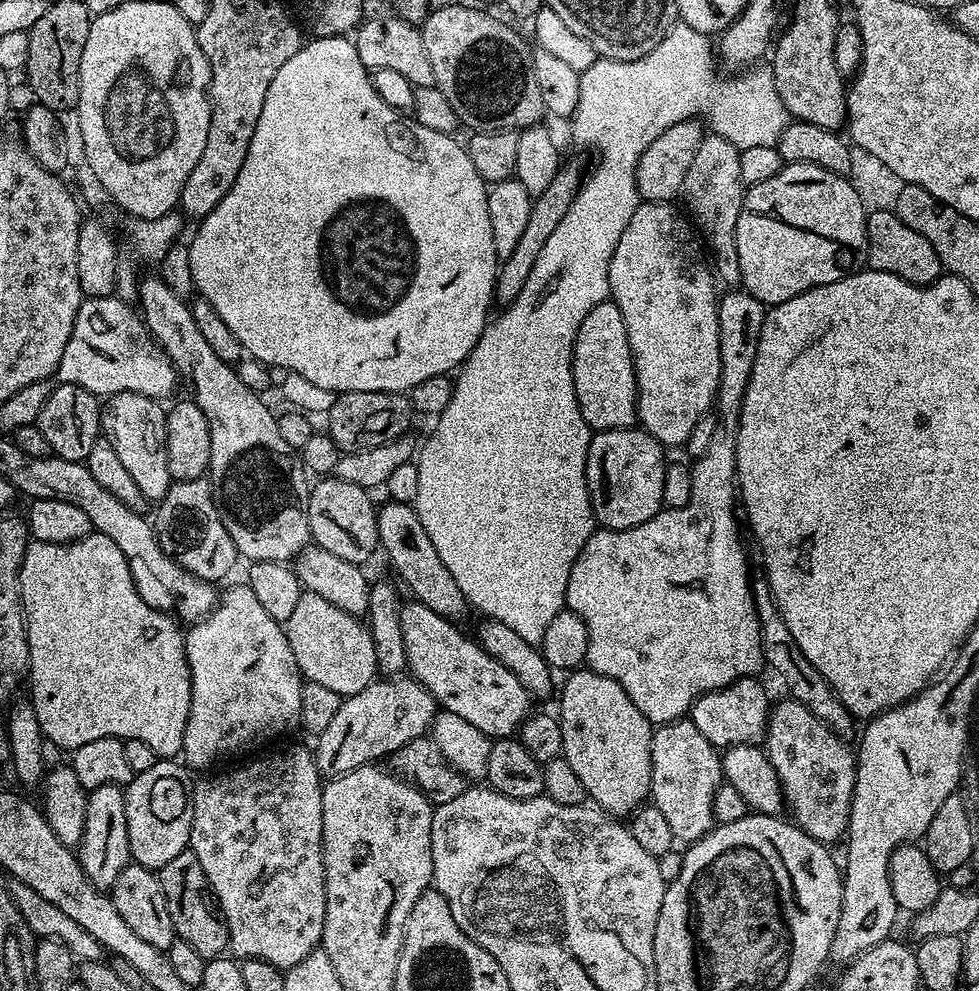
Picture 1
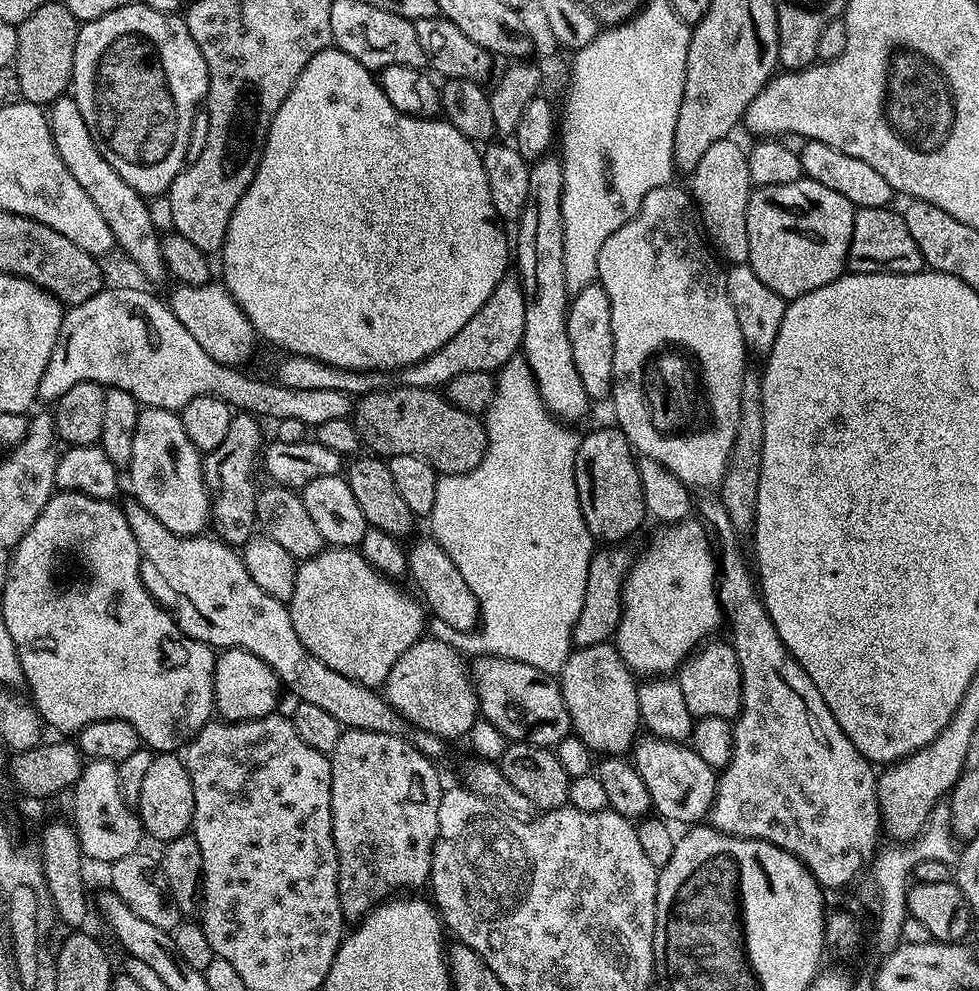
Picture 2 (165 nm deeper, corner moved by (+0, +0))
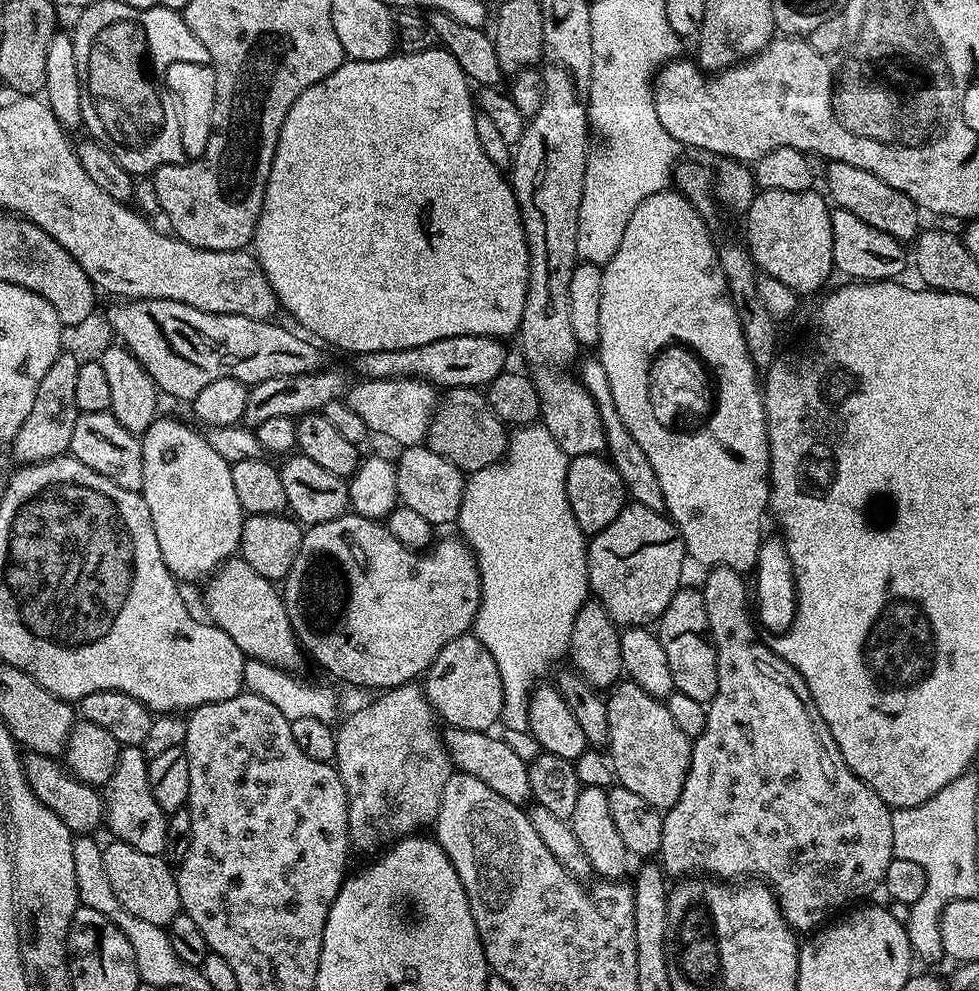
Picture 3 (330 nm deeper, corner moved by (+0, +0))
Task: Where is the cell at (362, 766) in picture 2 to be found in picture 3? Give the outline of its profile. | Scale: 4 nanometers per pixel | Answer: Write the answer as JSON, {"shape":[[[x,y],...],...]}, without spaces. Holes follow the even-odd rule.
{"shape":[[[419,683],[403,684],[397,688],[389,688],[381,691],[377,700],[372,700],[369,704],[364,704],[361,708],[356,708],[344,721],[339,721],[336,733],[336,758],[334,767],[336,773],[342,778],[342,786],[346,790],[346,798],[348,799],[348,843],[353,849],[356,848],[360,852],[379,853],[381,850],[393,845],[398,840],[403,840],[406,836],[415,836],[424,827],[435,825],[436,815],[442,806],[442,790],[446,790],[446,782],[453,774],[452,759],[448,757],[448,752],[444,749],[441,729],[436,729],[438,725],[438,717],[433,712],[428,699],[424,697],[424,689]]]}

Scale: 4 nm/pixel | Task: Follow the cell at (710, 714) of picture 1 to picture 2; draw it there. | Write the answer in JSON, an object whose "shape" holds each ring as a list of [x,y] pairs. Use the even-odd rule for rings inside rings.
{"shape":[[[712,638],[699,645],[696,651],[680,665],[678,679],[682,694],[686,697],[686,707],[694,718],[717,716],[726,721],[740,715],[742,700],[742,674],[738,666],[738,654],[734,654],[727,639]]]}

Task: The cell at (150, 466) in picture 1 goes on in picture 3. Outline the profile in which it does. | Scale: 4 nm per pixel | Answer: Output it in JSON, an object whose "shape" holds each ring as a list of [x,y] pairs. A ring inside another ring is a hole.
{"shape":[[[157,418],[142,433],[142,495],[150,510],[154,534],[158,534],[158,550],[177,581],[200,580],[216,571],[225,560],[235,557],[246,514],[240,509],[234,491],[232,465],[210,446],[207,435],[195,432],[186,424]]]}

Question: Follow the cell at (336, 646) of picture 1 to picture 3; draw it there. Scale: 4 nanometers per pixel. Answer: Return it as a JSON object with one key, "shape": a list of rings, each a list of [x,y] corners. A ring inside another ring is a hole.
{"shape":[[[345,514],[321,524],[311,525],[302,538],[302,546],[298,546],[298,558],[294,558],[294,566],[290,566],[290,574],[282,581],[286,614],[290,618],[290,626],[296,631],[301,649],[307,655],[309,652],[330,675],[337,676],[348,684],[357,684],[360,688],[387,690],[419,681],[434,662],[434,658],[438,658],[442,646],[446,646],[446,642],[454,638],[465,635],[476,623],[480,605],[480,571],[476,569],[476,558],[472,555],[471,548],[463,539],[455,539],[437,539],[430,550],[407,548],[402,546],[402,542],[398,542],[398,538],[394,538],[394,534],[390,534],[390,530],[381,521],[362,518],[355,514]]]}

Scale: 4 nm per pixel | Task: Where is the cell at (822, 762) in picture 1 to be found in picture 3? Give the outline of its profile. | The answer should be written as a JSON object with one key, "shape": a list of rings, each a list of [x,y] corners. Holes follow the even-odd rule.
{"shape":[[[729,567],[709,569],[706,575],[708,576],[700,589],[703,594],[703,605],[706,608],[706,618],[710,623],[710,634],[718,654],[718,694],[714,694],[714,698],[706,706],[708,710],[706,730],[702,730],[702,734],[692,740],[692,761],[688,767],[688,777],[682,786],[682,794],[675,806],[664,812],[662,846],[658,853],[658,860],[665,873],[672,878],[691,878],[697,874],[707,874],[724,882],[732,882],[737,878],[755,878],[772,889],[788,927],[797,933],[808,934],[821,927],[829,918],[835,917],[841,910],[863,901],[860,900],[863,896],[870,895],[876,887],[879,889],[883,885],[887,866],[893,858],[891,829],[893,809],[889,808],[886,802],[882,802],[882,798],[878,798],[876,791],[866,786],[862,778],[855,776],[850,766],[846,766],[842,758],[842,750],[838,750],[838,742],[834,742],[834,734],[830,734],[830,726],[822,722],[822,714],[818,714],[818,706],[814,706],[814,698],[802,674],[798,674],[794,666],[778,658],[778,654],[774,654],[774,650],[765,641],[764,644],[760,641],[751,609],[750,612],[748,610],[750,590],[749,587],[748,590],[746,588],[745,577],[741,573],[730,570]]]}

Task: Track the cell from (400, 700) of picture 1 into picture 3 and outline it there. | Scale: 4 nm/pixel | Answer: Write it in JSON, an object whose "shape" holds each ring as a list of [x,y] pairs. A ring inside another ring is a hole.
{"shape":[[[474,634],[459,636],[442,646],[438,658],[434,658],[422,677],[422,687],[433,712],[445,725],[487,732],[500,724],[504,705],[502,678],[498,674],[498,666],[494,666],[490,650],[486,650]]]}

